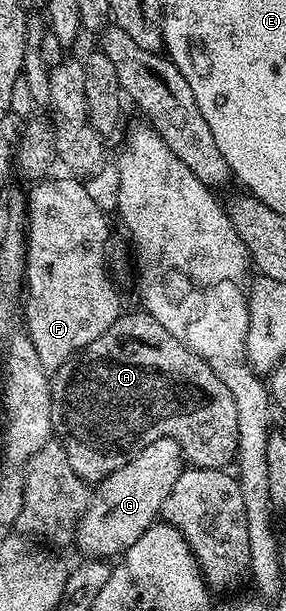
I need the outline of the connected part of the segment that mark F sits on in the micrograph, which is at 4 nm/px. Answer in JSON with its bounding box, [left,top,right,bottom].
[24,179,122,372]

